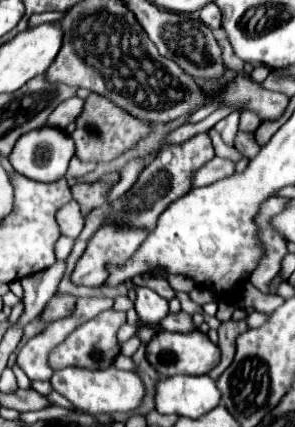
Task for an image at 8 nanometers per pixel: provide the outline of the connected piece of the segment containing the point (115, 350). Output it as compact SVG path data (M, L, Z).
M105 310L91 322L79 326L75 332L71 332L51 354L49 354L49 366L53 370L61 370L65 366L81 366L81 368L109 368L109 364L119 354L119 342L117 342L117 330L125 324L125 312Z

